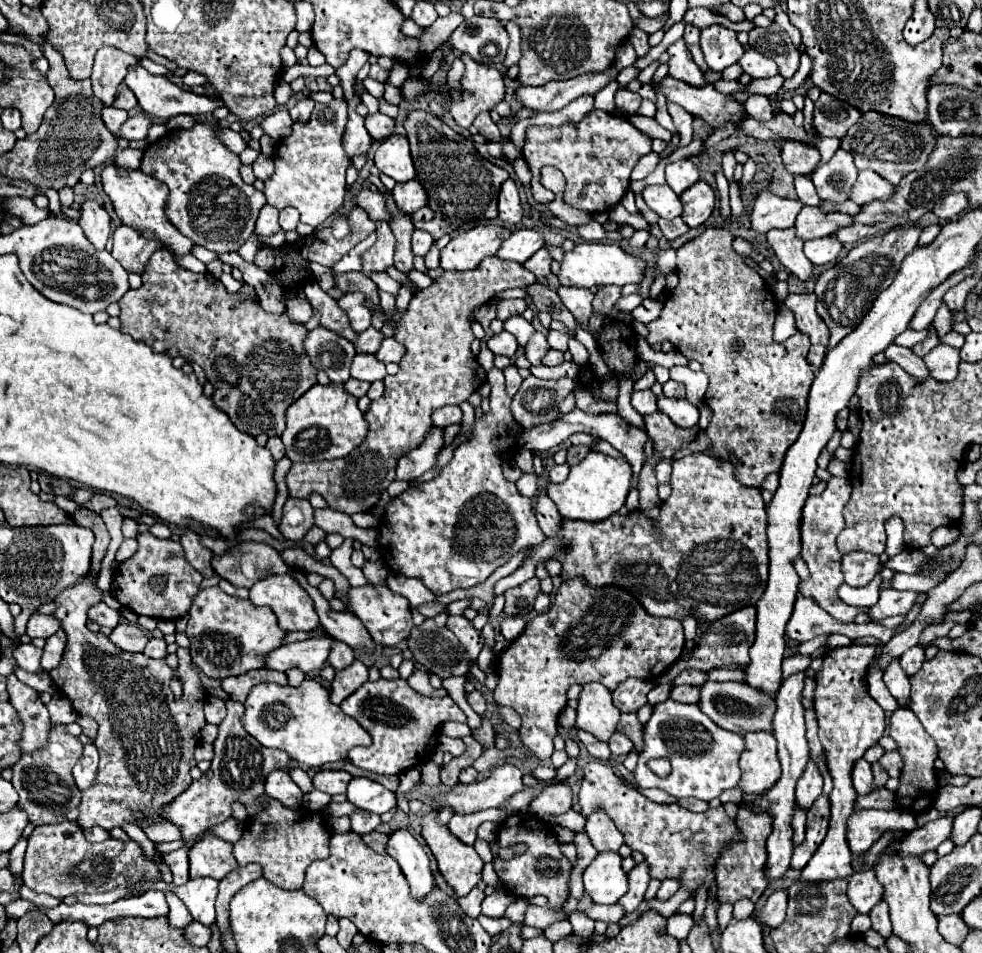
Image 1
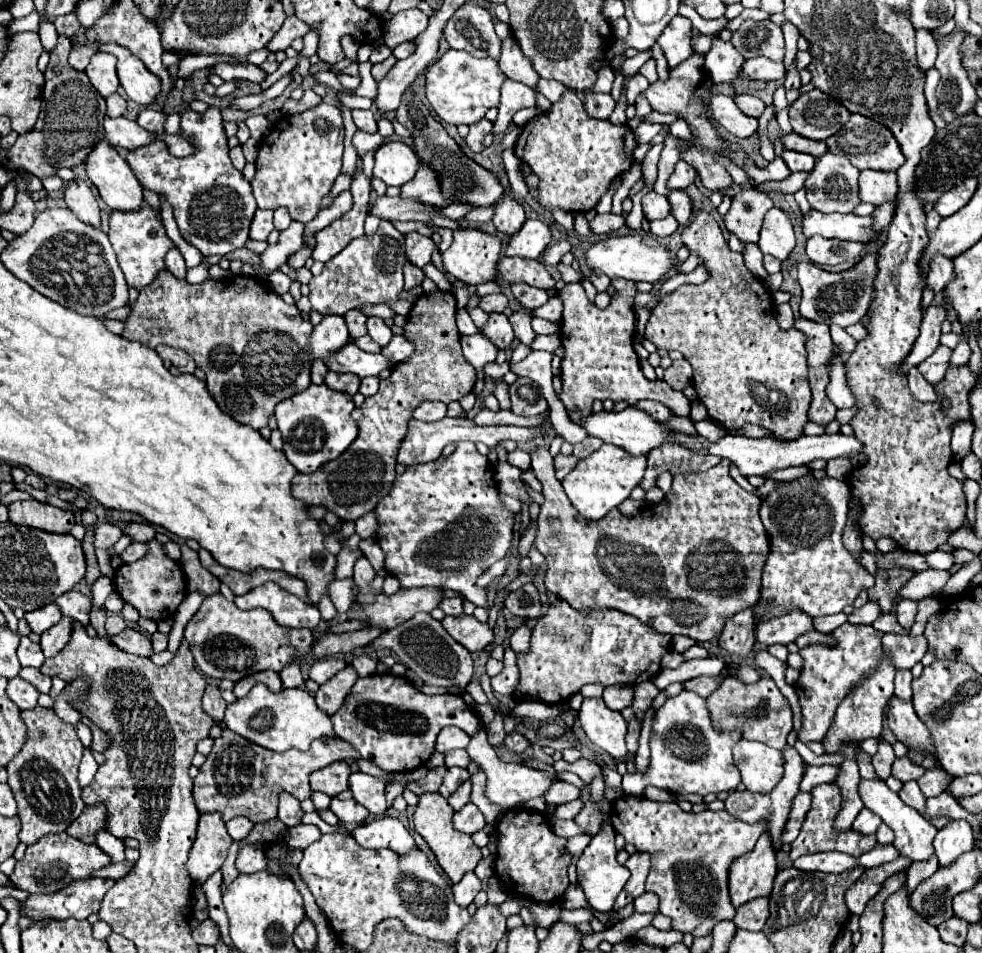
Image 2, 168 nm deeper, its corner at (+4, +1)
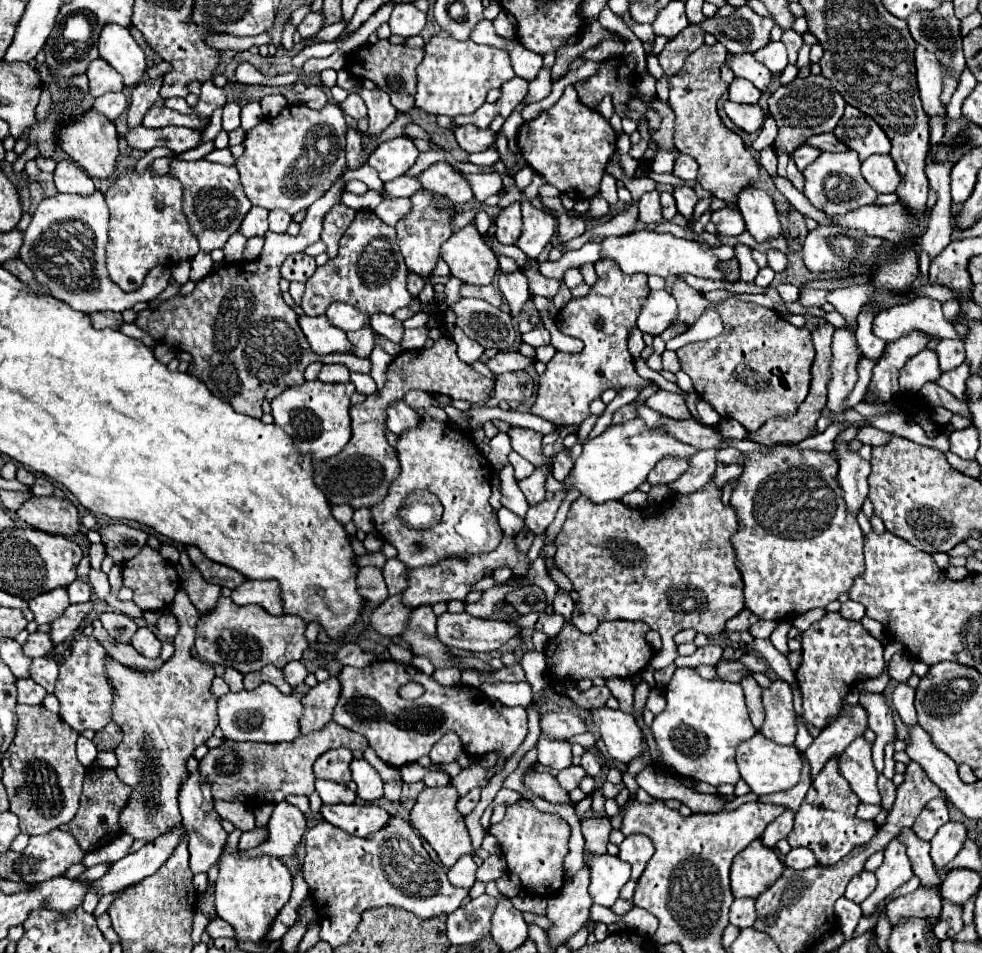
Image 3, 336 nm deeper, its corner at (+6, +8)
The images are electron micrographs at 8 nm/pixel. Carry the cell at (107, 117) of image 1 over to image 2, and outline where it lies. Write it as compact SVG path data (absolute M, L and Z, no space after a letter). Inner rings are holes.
M105 118L105 136L113 146L121 146L131 150L149 146L153 142L153 134L141 128L137 122L121 118Z

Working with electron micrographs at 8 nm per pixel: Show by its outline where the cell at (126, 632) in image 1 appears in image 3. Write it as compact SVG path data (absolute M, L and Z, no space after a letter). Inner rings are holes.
M139 627L135 631L135 635L131 637L131 645L145 657L159 657L161 653L161 641L157 639L157 635L149 629L149 627Z

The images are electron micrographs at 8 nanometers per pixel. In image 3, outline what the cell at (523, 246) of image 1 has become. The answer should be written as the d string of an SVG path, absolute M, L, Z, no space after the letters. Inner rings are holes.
M535 173L533 181L523 191L521 211L523 211L523 231L517 239L517 247L531 259L537 259L545 245L551 241L555 233L555 221L549 213L543 213L531 205L531 197L537 197L539 188L547 182L541 175Z

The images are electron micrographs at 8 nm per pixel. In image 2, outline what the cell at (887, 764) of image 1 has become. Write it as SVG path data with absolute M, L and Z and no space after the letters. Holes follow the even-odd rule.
M907 756L905 758L897 758L893 762L893 776L901 782L907 782L907 780L917 780L921 776L921 772L925 772L921 766L915 766Z

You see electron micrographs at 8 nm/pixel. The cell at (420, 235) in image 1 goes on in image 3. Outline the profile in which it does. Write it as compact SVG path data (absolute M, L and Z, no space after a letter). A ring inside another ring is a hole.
M419 189L411 201L413 201L413 209L411 213L401 219L395 229L397 229L397 237L399 237L399 249L405 257L405 265L409 267L409 271L421 275L421 277L427 277L431 275L437 259L441 257L441 243L445 239L451 237L451 227L449 227L449 221L451 221L451 215L445 215L443 211L439 211L439 207L433 203L433 199L441 199L441 195L435 195L431 191L425 191L425 189Z

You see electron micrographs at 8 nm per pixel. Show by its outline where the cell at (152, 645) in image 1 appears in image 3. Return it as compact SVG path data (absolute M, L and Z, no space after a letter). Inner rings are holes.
M161 615L159 619L157 619L157 631L161 633L161 635L165 635L165 637L173 637L175 633L177 633L177 621L175 621L175 617L173 615Z

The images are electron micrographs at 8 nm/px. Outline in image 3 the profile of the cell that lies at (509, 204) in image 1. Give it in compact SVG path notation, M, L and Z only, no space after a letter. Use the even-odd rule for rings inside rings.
M519 201L511 203L509 207L503 207L495 219L497 227L497 239L503 245L513 245L521 235L521 207Z

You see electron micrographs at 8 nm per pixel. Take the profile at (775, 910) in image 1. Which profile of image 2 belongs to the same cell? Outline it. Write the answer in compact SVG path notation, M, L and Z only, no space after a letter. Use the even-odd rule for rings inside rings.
M757 898L757 900L751 900L743 906L737 908L737 914L733 918L733 924L741 930L763 930L765 922L767 922L767 916L769 914L769 900L767 898Z

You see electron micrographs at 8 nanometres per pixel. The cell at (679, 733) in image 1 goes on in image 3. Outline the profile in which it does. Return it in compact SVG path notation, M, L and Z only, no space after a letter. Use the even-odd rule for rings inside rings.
M677 669L671 683L665 687L665 699L667 707L661 715L653 719L651 733L657 745L657 751L661 753L661 761L673 769L681 777L689 777L693 781L705 781L711 785L721 785L721 783L737 783L739 769L735 763L735 749L741 741L749 739L751 735L757 733L753 727L747 707L745 707L745 695L739 683L727 683L727 681L707 681L701 679L693 669Z

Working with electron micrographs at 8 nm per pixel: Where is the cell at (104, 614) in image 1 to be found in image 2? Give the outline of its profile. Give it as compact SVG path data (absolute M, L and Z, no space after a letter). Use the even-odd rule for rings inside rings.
M117 614L115 616L107 616L105 628L107 628L107 634L109 636L117 636L119 632L123 632L127 628L127 622L121 616L117 616Z

